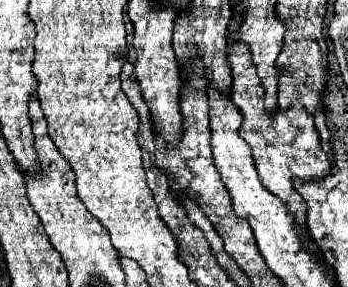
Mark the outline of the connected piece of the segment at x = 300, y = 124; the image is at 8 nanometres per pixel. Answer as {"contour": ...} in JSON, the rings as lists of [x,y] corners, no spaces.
{"contour":[[[231,17],[229,23],[229,37],[227,37],[227,61],[231,65],[233,75],[233,87],[231,87],[231,101],[239,107],[243,115],[243,123],[239,127],[239,135],[251,145],[255,167],[259,173],[259,179],[267,191],[277,195],[287,211],[295,217],[295,229],[301,233],[303,247],[317,259],[321,267],[329,265],[325,263],[321,251],[317,251],[317,243],[313,243],[313,237],[307,233],[307,207],[301,199],[299,191],[293,187],[293,179],[301,181],[321,181],[331,171],[331,159],[321,147],[321,137],[315,129],[313,117],[301,107],[301,103],[293,103],[289,111],[277,109],[273,117],[269,117],[263,109],[263,87],[259,83],[259,77],[255,73],[255,65],[251,63],[249,49],[239,39],[233,39],[233,33],[237,33],[237,17]]]}

